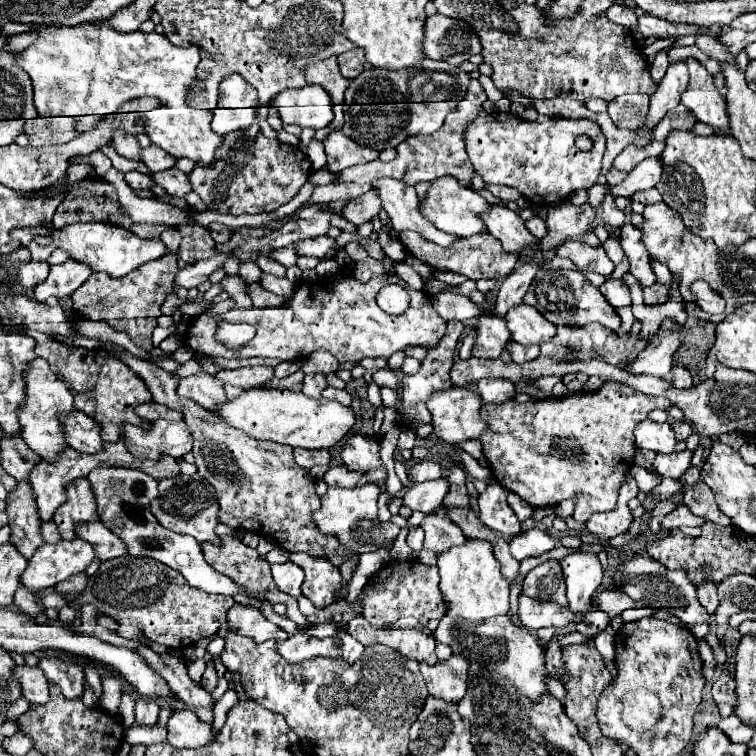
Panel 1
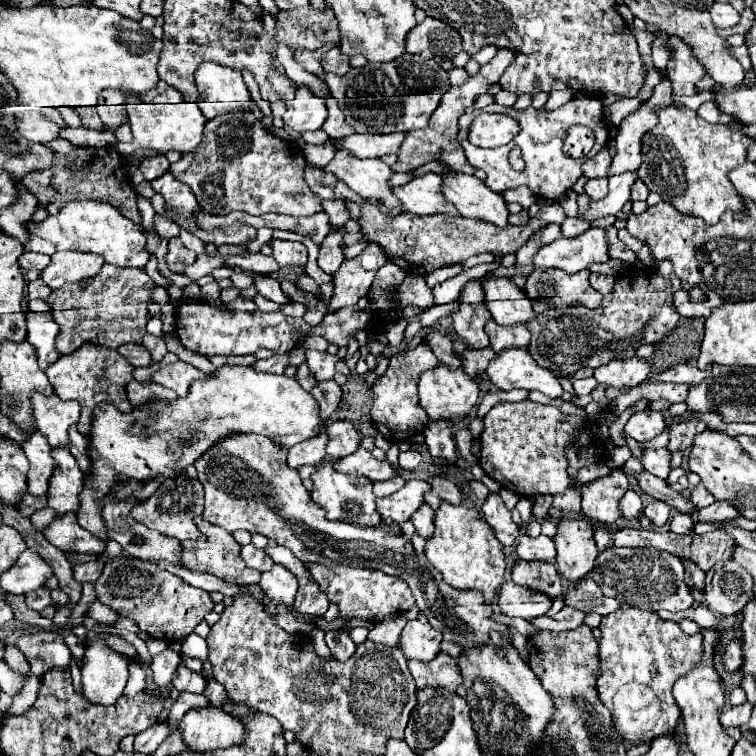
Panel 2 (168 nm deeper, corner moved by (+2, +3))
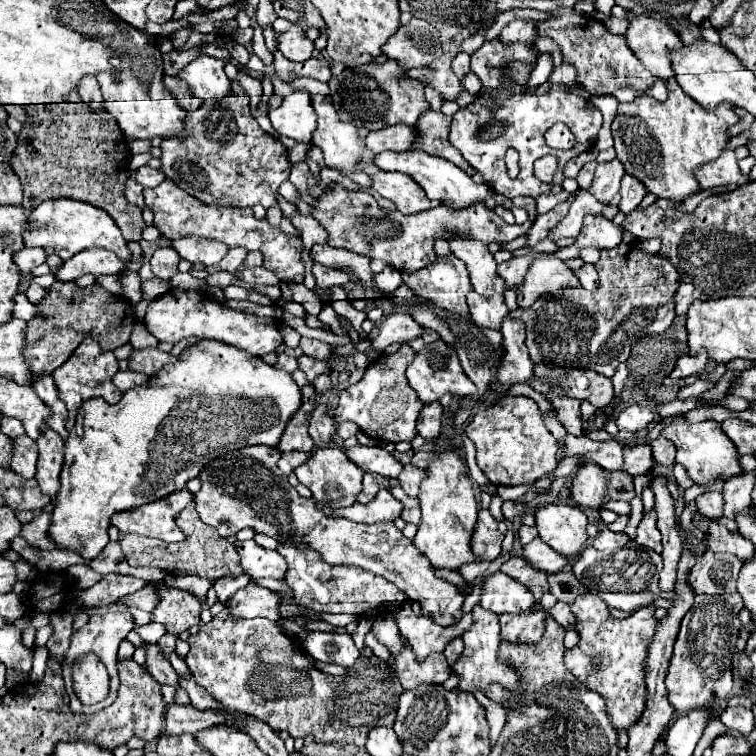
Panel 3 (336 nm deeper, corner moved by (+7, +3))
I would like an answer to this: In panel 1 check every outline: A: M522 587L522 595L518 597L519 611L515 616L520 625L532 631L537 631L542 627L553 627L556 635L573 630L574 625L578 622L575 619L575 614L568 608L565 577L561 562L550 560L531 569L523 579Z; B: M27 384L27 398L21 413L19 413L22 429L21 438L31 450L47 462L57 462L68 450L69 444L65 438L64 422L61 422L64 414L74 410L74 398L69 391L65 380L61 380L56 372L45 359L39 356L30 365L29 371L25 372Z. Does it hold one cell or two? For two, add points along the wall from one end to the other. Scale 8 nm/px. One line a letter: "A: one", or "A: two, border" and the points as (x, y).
A: two, border (522, 594), (527, 594), (536, 600), (554, 601), (567, 607)
B: one

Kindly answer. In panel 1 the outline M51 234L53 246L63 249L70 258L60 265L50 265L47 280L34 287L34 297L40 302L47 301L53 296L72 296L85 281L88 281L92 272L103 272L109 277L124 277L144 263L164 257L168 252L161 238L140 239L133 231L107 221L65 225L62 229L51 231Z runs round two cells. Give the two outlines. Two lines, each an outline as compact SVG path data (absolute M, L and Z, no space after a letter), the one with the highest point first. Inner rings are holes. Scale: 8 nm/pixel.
M107 221L65 225L62 229L51 231L51 234L53 246L63 249L74 261L87 265L92 272L103 272L109 277L124 277L168 252L161 238L140 239L133 231Z
M71 258L60 265L50 265L47 280L34 287L34 297L36 301L44 302L53 296L58 298L72 296L85 281L88 281L91 274L91 268Z

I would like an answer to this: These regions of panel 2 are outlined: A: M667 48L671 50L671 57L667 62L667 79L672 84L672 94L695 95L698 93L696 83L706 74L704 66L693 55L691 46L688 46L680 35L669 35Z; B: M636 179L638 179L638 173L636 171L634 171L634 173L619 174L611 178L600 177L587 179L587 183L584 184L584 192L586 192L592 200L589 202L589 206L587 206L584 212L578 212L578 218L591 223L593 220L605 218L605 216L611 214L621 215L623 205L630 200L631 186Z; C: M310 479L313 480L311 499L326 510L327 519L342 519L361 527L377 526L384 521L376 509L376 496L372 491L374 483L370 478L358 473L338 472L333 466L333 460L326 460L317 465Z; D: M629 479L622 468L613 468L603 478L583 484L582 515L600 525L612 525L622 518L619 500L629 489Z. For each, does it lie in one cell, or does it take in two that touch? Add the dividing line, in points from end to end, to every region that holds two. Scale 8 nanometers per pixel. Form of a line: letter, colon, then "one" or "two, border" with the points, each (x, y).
A: one
B: two, border (608, 178), (607, 193), (601, 198), (592, 199)
C: one
D: one

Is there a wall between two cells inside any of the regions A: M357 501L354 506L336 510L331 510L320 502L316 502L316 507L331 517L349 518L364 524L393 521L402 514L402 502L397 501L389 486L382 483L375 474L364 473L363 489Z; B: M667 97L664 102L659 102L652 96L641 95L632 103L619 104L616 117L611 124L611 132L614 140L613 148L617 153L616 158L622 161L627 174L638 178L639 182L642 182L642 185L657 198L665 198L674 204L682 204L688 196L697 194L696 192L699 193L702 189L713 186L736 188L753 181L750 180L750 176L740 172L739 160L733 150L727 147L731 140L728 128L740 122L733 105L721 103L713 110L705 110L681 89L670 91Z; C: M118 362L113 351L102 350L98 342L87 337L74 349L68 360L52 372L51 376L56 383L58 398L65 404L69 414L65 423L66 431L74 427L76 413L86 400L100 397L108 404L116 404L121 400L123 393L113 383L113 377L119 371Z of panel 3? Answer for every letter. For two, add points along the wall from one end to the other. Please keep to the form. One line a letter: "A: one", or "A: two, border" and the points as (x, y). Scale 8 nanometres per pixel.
A: two, border (382, 483), (372, 499), (365, 503), (358, 502)
B: two, border (727, 149), (714, 160), (704, 163), (694, 173), (698, 184), (702, 188)
C: one

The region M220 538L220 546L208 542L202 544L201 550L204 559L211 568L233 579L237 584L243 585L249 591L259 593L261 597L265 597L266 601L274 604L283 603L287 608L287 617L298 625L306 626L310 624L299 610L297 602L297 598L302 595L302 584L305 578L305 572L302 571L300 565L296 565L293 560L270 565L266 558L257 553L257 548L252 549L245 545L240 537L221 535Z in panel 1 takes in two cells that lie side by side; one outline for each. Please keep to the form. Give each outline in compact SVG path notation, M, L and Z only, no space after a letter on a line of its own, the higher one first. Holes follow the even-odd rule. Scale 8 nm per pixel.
M221 535L221 545L213 545L213 543L204 542L202 544L202 552L205 561L213 568L215 571L226 575L233 581L236 581L237 584L243 585L249 591L253 593L259 593L261 597L265 597L266 601L271 603L283 603L286 605L287 617L298 623L300 626L309 625L310 622L299 610L297 598L289 596L288 594L282 593L282 591L274 583L273 575L271 574L270 564L266 558L261 557L257 553L257 548L251 548L243 541L240 537L234 535Z
M293 560L281 564L270 565L274 583L282 593L298 598L302 595L302 584L305 572L300 565L296 565Z

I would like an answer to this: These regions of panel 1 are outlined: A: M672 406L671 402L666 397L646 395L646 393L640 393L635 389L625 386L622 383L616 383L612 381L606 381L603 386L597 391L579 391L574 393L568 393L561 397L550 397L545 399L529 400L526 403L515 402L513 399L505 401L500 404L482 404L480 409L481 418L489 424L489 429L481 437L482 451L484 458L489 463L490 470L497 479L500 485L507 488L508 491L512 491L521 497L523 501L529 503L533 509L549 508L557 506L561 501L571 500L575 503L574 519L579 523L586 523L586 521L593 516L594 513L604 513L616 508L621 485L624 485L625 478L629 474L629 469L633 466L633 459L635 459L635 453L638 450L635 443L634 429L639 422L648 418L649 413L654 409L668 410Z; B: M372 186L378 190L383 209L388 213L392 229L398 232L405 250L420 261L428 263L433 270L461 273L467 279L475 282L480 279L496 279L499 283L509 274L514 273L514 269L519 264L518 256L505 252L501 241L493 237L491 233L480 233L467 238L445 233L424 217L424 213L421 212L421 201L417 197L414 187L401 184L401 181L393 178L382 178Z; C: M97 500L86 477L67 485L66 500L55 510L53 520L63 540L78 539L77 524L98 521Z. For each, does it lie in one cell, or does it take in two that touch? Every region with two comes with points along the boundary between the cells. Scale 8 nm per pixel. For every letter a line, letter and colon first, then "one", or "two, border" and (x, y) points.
A: one
B: two, border (398, 232), (416, 231), (426, 240), (431, 240), (447, 248), (457, 243), (460, 238)
C: one

